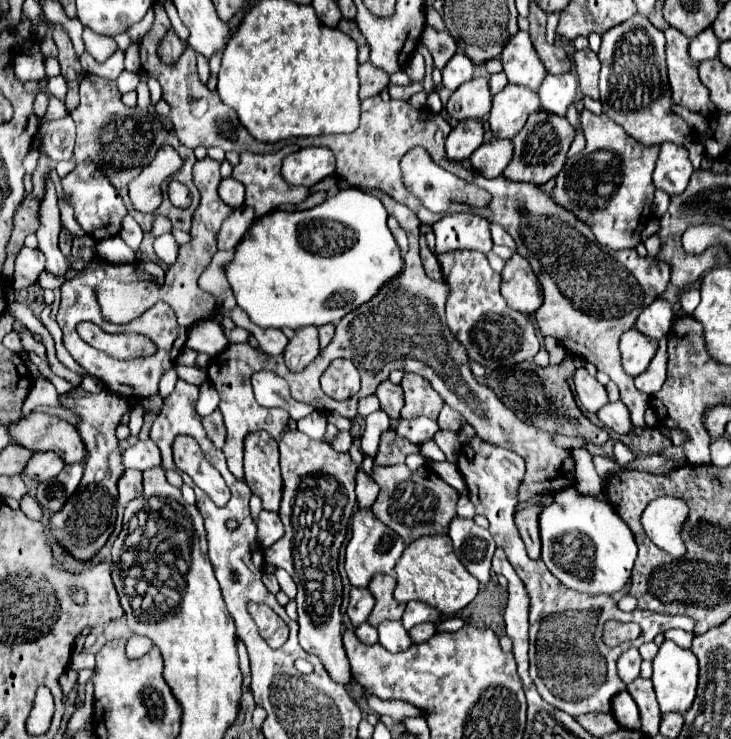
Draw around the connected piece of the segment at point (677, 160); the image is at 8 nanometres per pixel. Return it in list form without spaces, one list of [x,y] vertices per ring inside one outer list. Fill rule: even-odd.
[[[672,142],[660,146],[660,156],[654,170],[656,188],[668,192],[670,196],[684,192],[692,172],[694,168],[690,164],[688,150],[684,146],[678,146]]]

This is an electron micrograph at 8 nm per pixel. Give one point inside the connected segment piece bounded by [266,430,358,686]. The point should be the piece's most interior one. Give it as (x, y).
(311, 469)

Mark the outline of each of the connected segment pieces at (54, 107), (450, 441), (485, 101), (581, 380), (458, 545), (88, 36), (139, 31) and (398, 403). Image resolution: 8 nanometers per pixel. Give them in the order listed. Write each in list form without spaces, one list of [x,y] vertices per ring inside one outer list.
[[[50,94],[48,105],[48,118],[64,118],[68,112],[66,112],[66,104],[62,100],[58,100],[56,96]]]
[[[438,430],[432,438],[438,448],[446,454],[446,460],[456,462],[456,456],[460,454],[460,442],[458,442],[458,434],[446,434],[446,430]]]
[[[472,78],[464,86],[452,92],[446,110],[452,118],[464,120],[464,118],[482,118],[492,108],[492,94],[488,86],[488,78]]]
[[[578,366],[574,370],[572,382],[574,382],[574,388],[576,388],[578,400],[582,402],[582,406],[588,412],[594,414],[598,408],[602,408],[608,402],[608,396],[606,396],[604,386],[598,384],[598,380],[594,376],[590,376],[584,366]]]
[[[456,516],[450,524],[448,536],[454,542],[454,554],[458,560],[472,576],[486,584],[490,578],[490,560],[496,548],[490,532],[476,526],[474,520]]]
[[[84,28],[84,44],[86,44],[86,52],[94,56],[98,62],[104,62],[118,50],[118,44],[114,42],[114,38],[92,34],[92,30],[88,28]]]
[[[148,10],[148,14],[144,16],[144,20],[142,20],[142,22],[138,22],[138,24],[134,24],[134,26],[128,30],[130,38],[132,38],[134,42],[142,40],[142,36],[144,36],[144,34],[150,30],[152,22],[154,22],[154,12],[152,12],[152,10]]]
[[[384,380],[376,392],[380,400],[380,408],[390,416],[390,420],[396,420],[400,416],[400,408],[404,406],[404,390],[400,384],[392,384],[390,380]]]

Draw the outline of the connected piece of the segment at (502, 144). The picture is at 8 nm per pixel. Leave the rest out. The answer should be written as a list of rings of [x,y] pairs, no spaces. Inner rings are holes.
[[[490,140],[482,144],[468,158],[472,168],[484,178],[496,178],[504,172],[508,162],[512,160],[512,142],[510,140]]]

